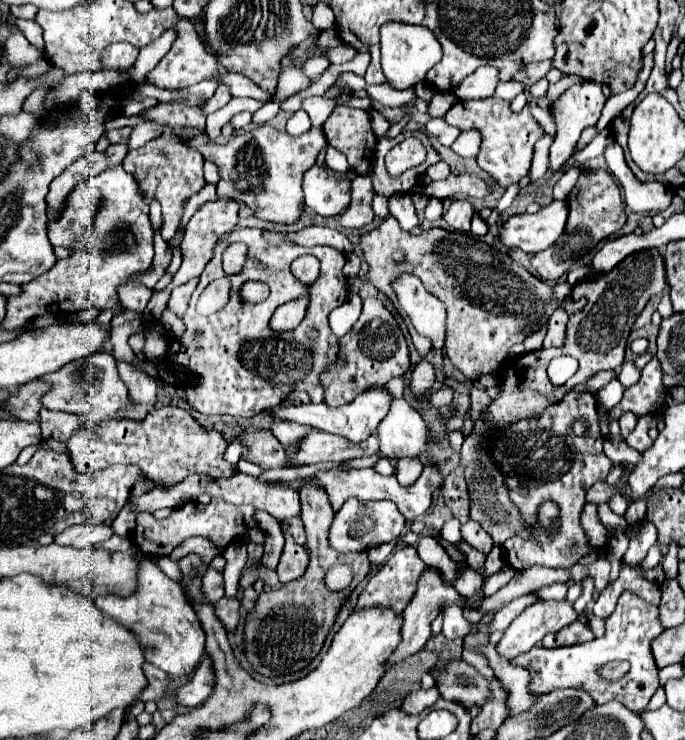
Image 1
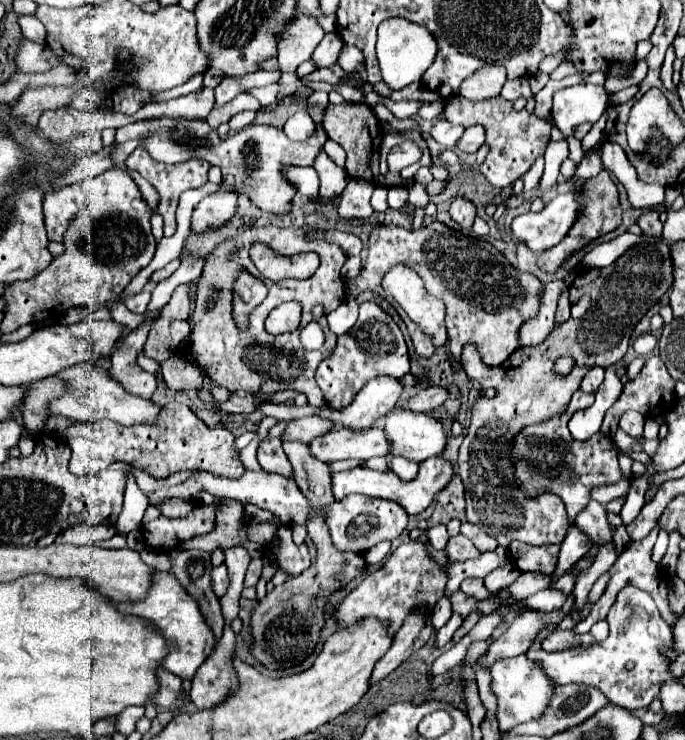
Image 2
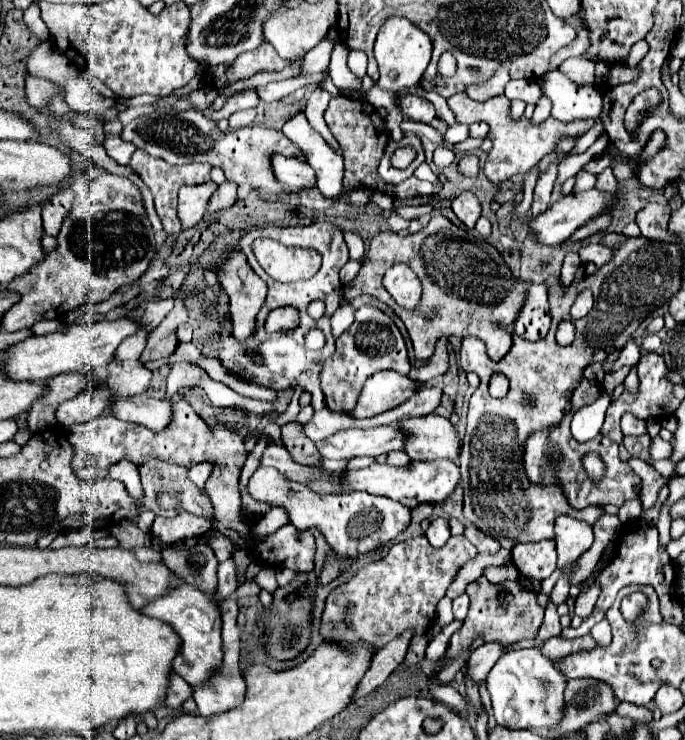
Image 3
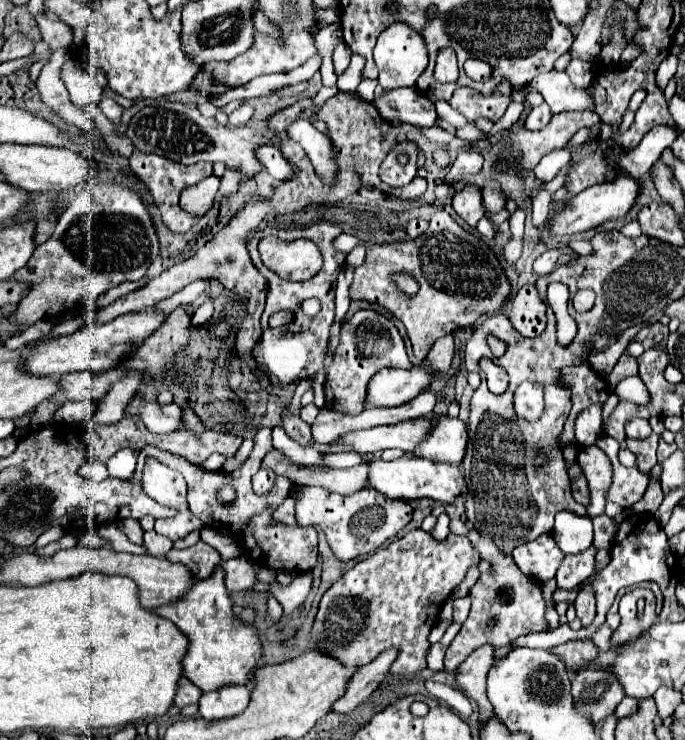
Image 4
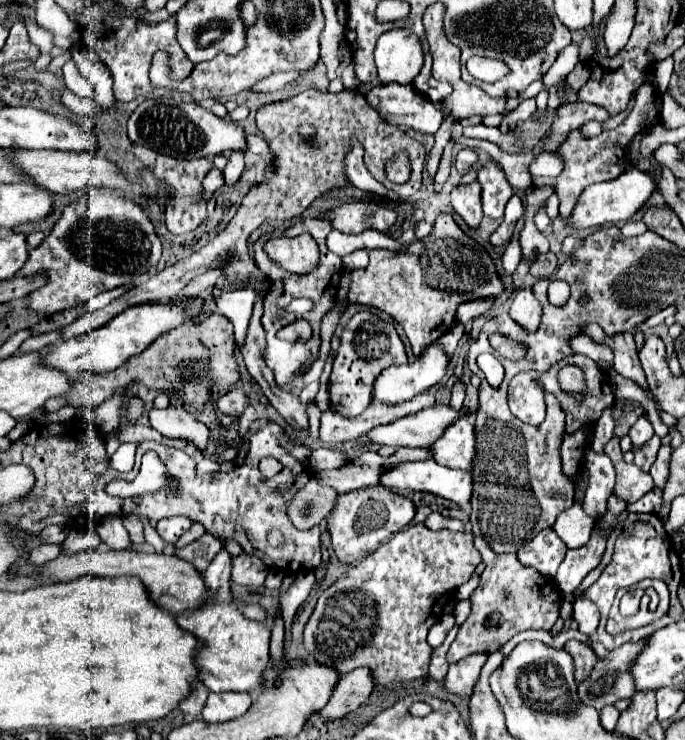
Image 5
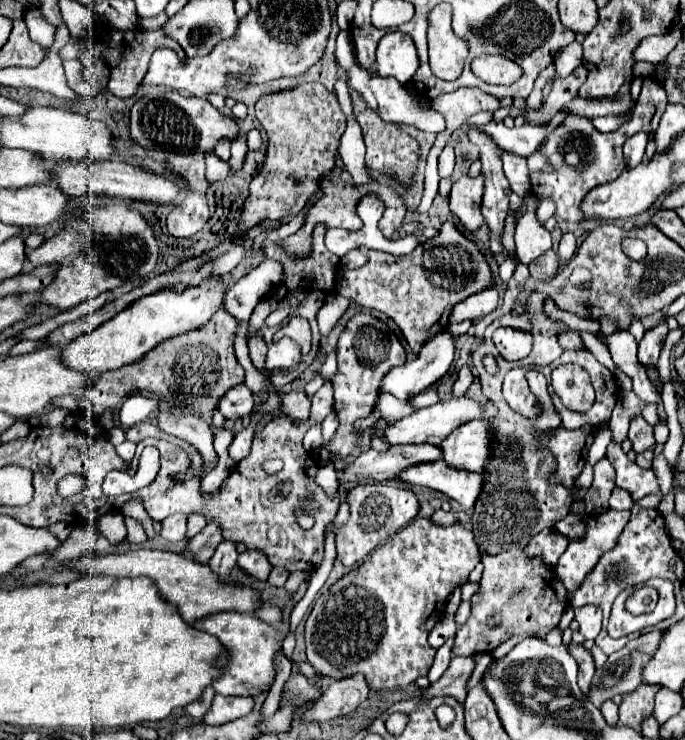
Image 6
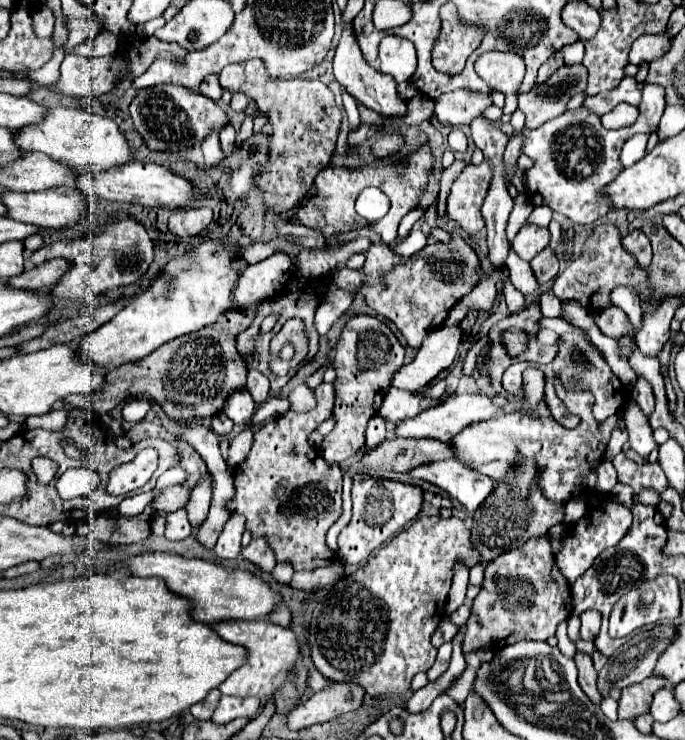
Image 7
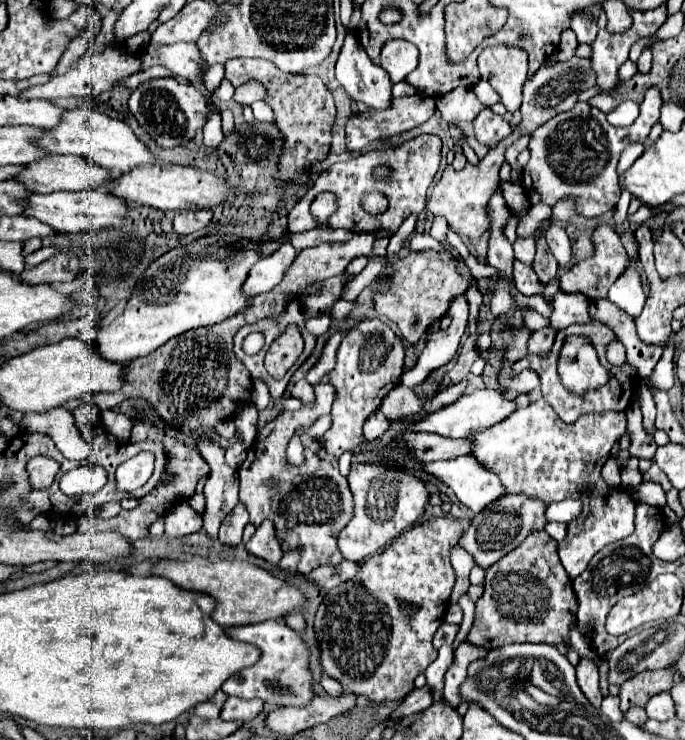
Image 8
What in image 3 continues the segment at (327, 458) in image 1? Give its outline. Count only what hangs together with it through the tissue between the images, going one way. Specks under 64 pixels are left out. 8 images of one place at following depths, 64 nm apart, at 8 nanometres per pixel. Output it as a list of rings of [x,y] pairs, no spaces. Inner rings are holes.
[[[378,426],[368,430],[344,430],[336,432],[328,440],[316,444],[318,452],[326,458],[344,460],[352,456],[382,456],[390,450],[404,450],[408,436],[398,426]]]

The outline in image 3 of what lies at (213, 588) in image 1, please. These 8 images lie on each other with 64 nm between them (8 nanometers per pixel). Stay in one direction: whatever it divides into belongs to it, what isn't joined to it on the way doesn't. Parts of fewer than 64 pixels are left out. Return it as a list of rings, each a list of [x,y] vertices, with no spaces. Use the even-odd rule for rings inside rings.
[[[234,560],[222,562],[218,566],[218,592],[220,592],[220,598],[232,596],[238,588],[240,588],[240,582],[238,582],[238,570],[236,570]]]

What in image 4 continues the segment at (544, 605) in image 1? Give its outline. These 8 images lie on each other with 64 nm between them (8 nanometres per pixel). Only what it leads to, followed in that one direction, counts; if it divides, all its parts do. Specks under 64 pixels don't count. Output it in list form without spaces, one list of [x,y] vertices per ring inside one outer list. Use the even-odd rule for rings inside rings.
[[[482,646],[474,650],[454,672],[454,682],[460,692],[464,692],[472,702],[478,704],[479,724],[484,724],[492,714],[493,706],[486,693],[486,674],[492,666],[492,654],[494,648]]]

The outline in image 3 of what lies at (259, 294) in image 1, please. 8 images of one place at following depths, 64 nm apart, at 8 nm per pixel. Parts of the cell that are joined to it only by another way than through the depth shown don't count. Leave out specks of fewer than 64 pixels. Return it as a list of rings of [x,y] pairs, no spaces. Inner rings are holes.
[[[230,246],[222,252],[222,256],[216,260],[216,268],[212,268],[212,272],[216,274],[218,282],[222,284],[222,288],[226,290],[226,294],[230,296],[230,312],[232,312],[232,324],[234,324],[234,338],[236,340],[248,340],[254,330],[256,330],[256,316],[264,304],[266,298],[266,284],[264,280],[250,268],[244,252],[240,252],[238,248]]]

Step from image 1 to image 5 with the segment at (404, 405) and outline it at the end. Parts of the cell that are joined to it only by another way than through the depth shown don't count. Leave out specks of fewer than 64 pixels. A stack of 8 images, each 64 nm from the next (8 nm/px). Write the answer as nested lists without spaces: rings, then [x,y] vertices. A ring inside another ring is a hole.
[[[458,420],[458,424],[452,424],[436,444],[432,444],[434,460],[448,466],[448,468],[460,468],[470,470],[472,462],[476,458],[476,428],[468,420]]]

